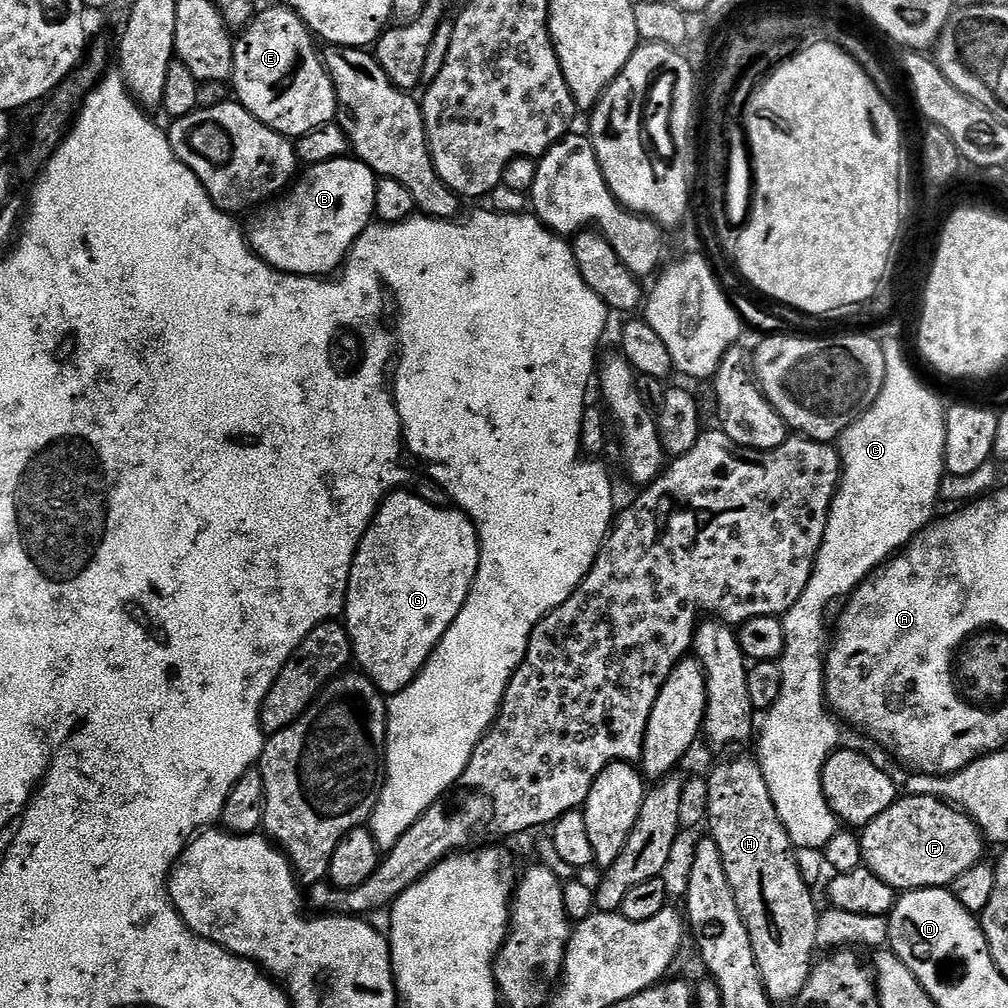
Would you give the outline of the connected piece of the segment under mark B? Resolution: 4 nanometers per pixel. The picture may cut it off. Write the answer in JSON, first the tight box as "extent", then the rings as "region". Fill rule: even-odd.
{"extent":[246,155,377,277],"region":[[[351,155],[339,156],[330,162],[307,165],[295,177],[291,187],[279,198],[261,207],[255,213],[257,216],[253,218],[252,225],[247,225],[246,239],[252,251],[277,272],[289,272],[291,276],[331,277],[332,271],[335,268],[337,271],[347,260],[352,243],[373,223],[376,214],[374,194],[377,179],[374,169]]]}

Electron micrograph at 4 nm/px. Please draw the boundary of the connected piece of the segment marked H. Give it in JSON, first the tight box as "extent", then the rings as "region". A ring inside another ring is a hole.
{"extent":[708,756,820,1005],"region":[[[740,756],[713,770],[708,780],[708,828],[722,854],[726,878],[749,931],[765,992],[773,1005],[787,1005],[803,990],[812,973],[820,912],[800,873],[792,839],[778,818],[778,810],[774,810],[766,778],[753,757]]]}

